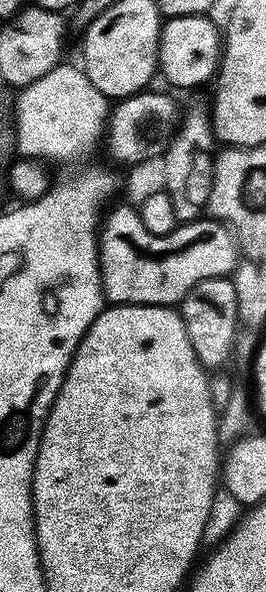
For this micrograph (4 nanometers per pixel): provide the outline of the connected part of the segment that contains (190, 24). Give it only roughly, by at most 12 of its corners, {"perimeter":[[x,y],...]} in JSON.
{"perimeter":[[212,16],[170,17],[160,76],[177,89],[216,78],[223,33]]}

